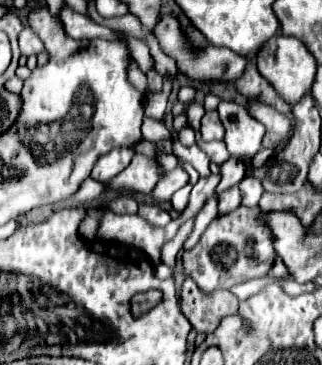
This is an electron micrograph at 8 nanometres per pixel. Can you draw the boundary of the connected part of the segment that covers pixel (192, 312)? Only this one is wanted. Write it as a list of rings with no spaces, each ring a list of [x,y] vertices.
[[[185,279],[181,289],[181,309],[197,333],[213,333],[223,317],[237,313],[239,299],[231,291],[203,293],[195,281]]]

